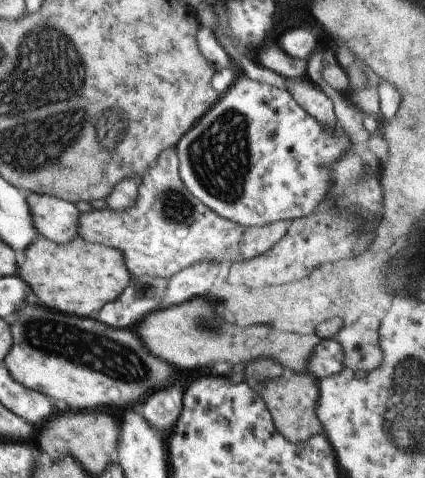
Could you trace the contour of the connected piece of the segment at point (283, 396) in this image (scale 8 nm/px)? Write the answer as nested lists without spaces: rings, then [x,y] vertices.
[[[288,371],[274,379],[265,379],[258,387],[258,392],[271,413],[275,429],[285,439],[300,443],[309,440],[309,437],[324,434],[324,426],[315,410],[319,391],[317,378],[313,374]]]

